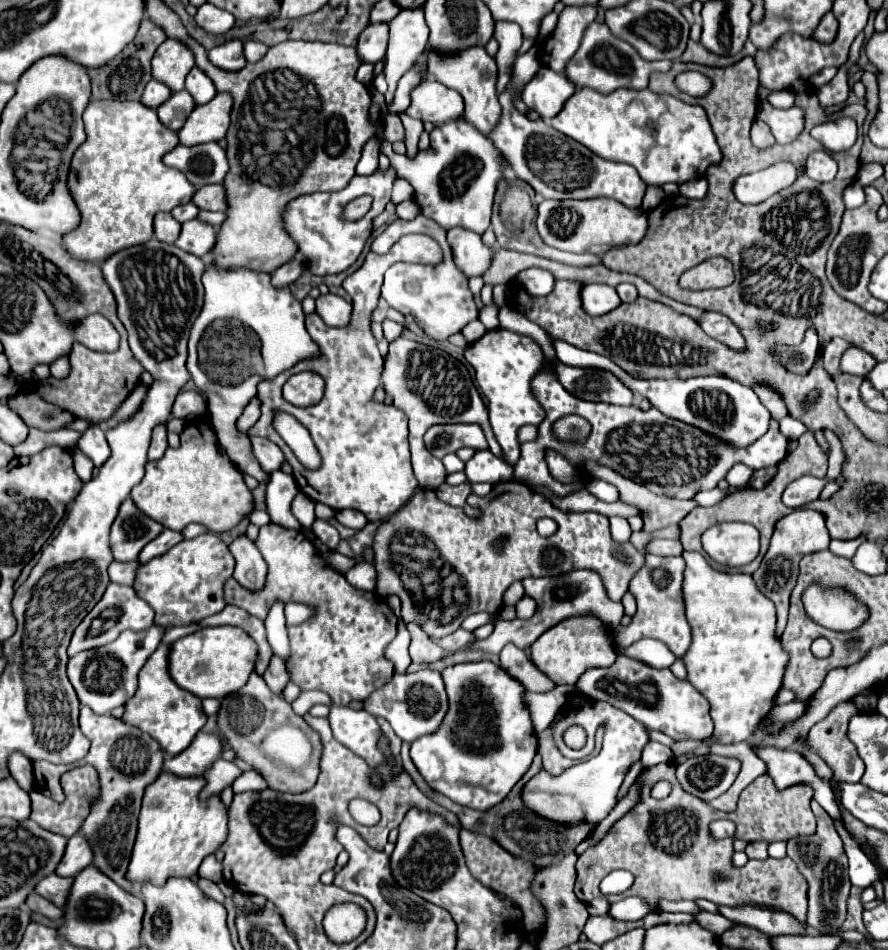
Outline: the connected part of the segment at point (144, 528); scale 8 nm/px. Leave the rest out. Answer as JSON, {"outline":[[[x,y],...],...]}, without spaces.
{"outline":[[[125,499],[111,527],[111,551],[115,561],[135,561],[139,551],[161,533],[161,525],[143,515],[131,499]]]}

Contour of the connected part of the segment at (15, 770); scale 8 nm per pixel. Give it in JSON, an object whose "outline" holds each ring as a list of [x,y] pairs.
{"outline":[[[15,751],[15,755],[9,757],[7,767],[9,767],[11,777],[19,783],[19,787],[23,787],[25,791],[33,789],[33,767],[31,767],[31,761],[25,759],[25,755],[19,755]]]}

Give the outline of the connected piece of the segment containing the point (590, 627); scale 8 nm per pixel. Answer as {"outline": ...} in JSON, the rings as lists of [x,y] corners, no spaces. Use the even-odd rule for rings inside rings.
{"outline":[[[591,615],[577,617],[577,619],[565,619],[557,623],[557,627],[551,627],[531,645],[531,658],[539,667],[541,673],[545,673],[549,679],[553,679],[555,685],[575,685],[579,675],[589,667],[609,667],[617,659],[617,651],[613,647],[613,633],[601,619],[595,619]]]}

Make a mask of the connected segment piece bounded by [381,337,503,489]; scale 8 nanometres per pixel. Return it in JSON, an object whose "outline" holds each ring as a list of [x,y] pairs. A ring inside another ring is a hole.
{"outline":[[[397,337],[389,345],[389,353],[383,357],[383,371],[381,371],[381,385],[385,393],[393,399],[393,405],[401,409],[407,419],[409,419],[409,445],[411,445],[411,463],[415,477],[419,481],[421,489],[437,489],[439,485],[445,483],[447,473],[463,471],[463,461],[453,453],[445,455],[443,463],[433,457],[425,445],[423,445],[423,435],[429,427],[433,425],[443,425],[443,423],[479,423],[489,439],[489,449],[493,453],[501,455],[501,447],[495,441],[495,435],[491,431],[489,419],[487,419],[487,409],[483,405],[483,399],[477,391],[477,387],[471,381],[471,375],[467,367],[451,357],[449,353],[421,345],[417,341]],[[445,465],[445,467],[443,467]],[[447,469],[447,471],[445,471]]]}

